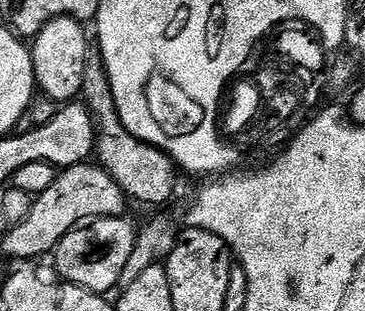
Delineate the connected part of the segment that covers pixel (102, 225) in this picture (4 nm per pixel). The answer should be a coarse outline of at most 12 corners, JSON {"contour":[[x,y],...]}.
{"contour":[[94,219],[51,256],[62,280],[118,286],[138,228]]}

